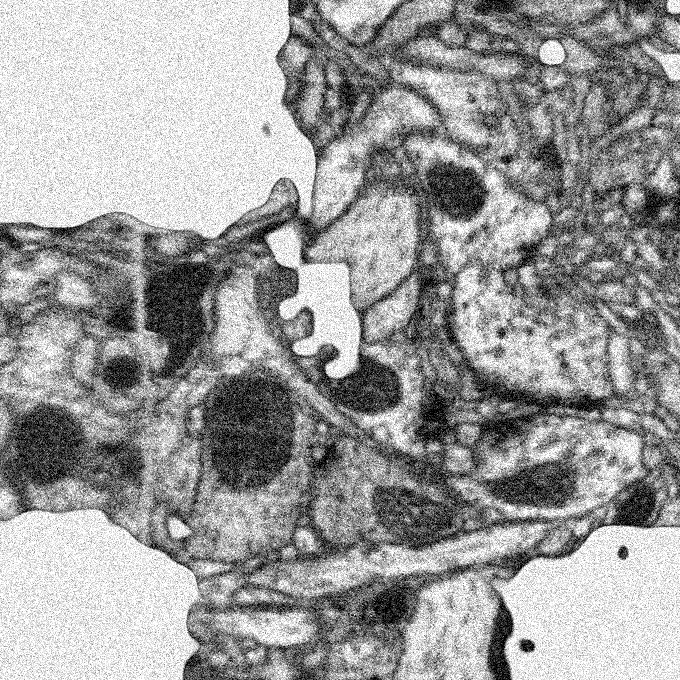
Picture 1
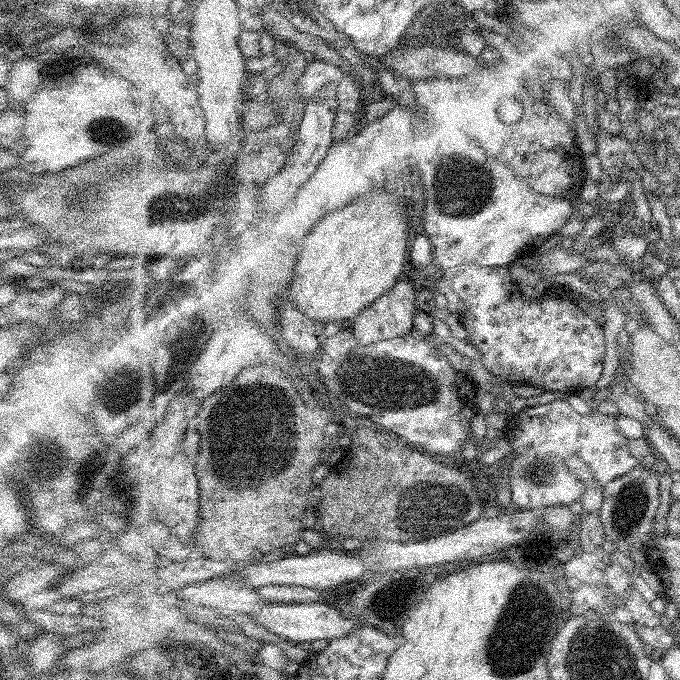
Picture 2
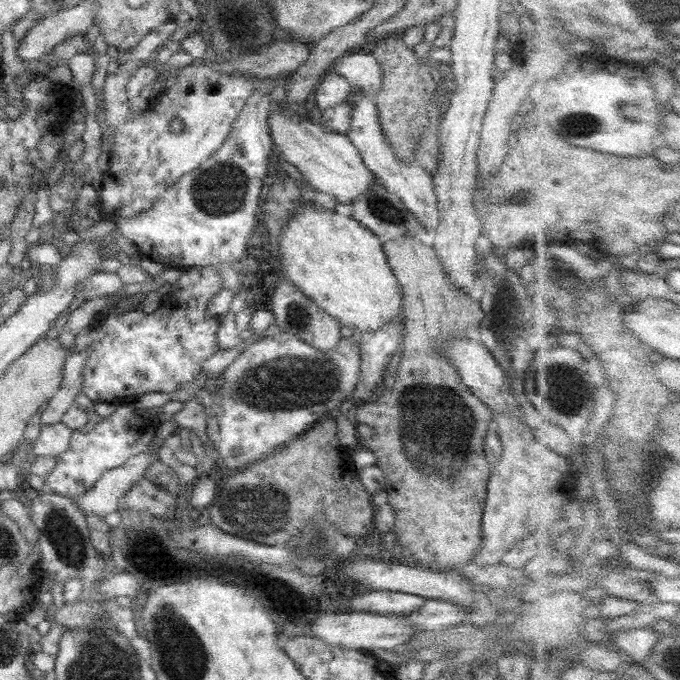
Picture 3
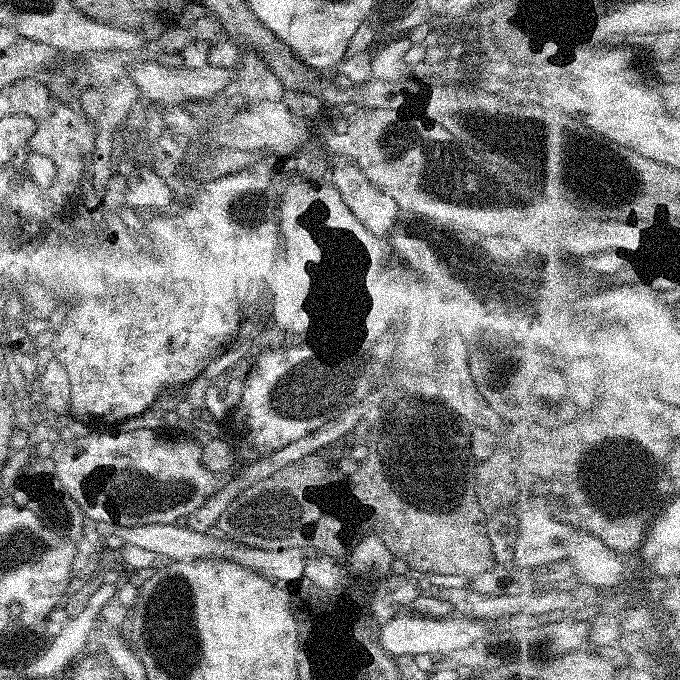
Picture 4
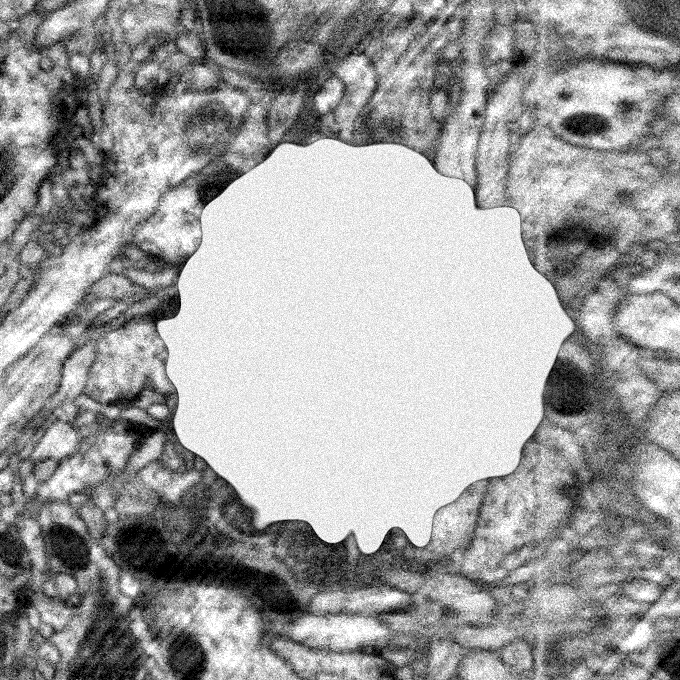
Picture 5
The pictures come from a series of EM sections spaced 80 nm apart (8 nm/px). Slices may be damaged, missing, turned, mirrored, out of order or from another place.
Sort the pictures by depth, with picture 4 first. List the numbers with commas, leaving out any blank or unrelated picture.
4, 1, 2, 3, 5

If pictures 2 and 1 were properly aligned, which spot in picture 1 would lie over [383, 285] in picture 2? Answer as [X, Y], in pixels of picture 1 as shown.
[387, 290]

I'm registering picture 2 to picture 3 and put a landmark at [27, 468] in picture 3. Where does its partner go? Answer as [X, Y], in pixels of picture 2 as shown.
[655, 453]

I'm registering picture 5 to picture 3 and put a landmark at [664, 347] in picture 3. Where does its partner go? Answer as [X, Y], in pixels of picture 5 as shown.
[664, 347]

